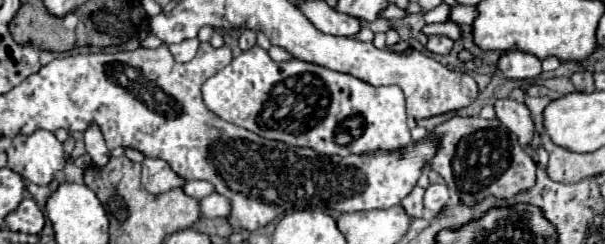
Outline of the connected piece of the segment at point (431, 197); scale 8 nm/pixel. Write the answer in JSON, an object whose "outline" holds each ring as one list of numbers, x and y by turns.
{"outline":[[429,185,427,187,427,191,425,191,425,209,429,209,433,215,439,215,447,201,449,201,447,185]]}

